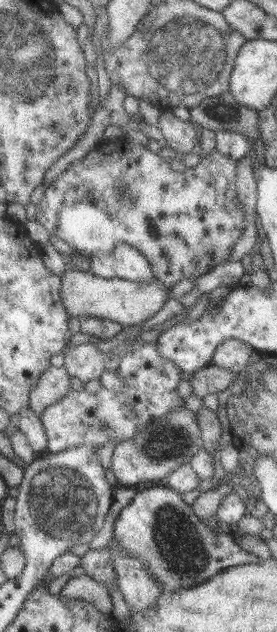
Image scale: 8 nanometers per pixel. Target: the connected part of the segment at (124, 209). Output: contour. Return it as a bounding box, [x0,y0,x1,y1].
[35,137,246,288]

